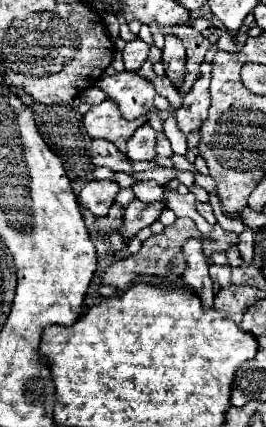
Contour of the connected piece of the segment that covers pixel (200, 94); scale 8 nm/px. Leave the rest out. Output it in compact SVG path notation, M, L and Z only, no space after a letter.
M202 63L196 83L192 85L190 93L184 95L182 107L176 111L178 127L182 129L184 135L198 131L202 127L202 123L206 121L206 115L210 109L208 85L210 85L210 63Z

